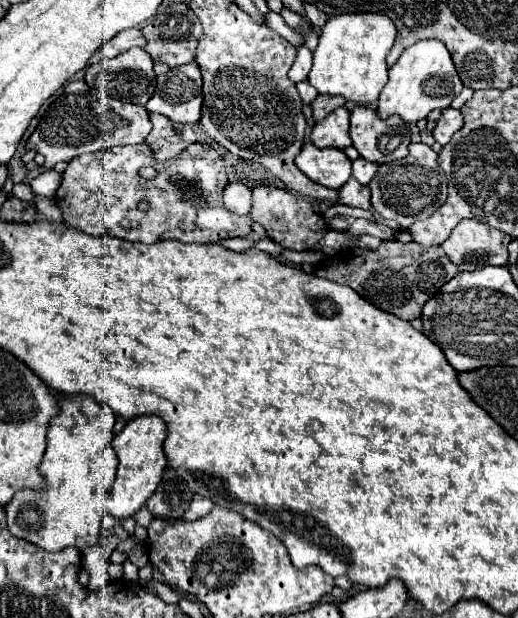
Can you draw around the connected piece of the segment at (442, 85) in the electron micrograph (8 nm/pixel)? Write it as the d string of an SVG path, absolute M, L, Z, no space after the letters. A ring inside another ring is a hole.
M419 41L403 51L393 67L389 67L389 83L379 95L377 115L387 119L391 115L399 115L405 123L417 123L427 119L433 109L447 109L453 97L461 93L463 85L453 67L451 55L441 41Z

